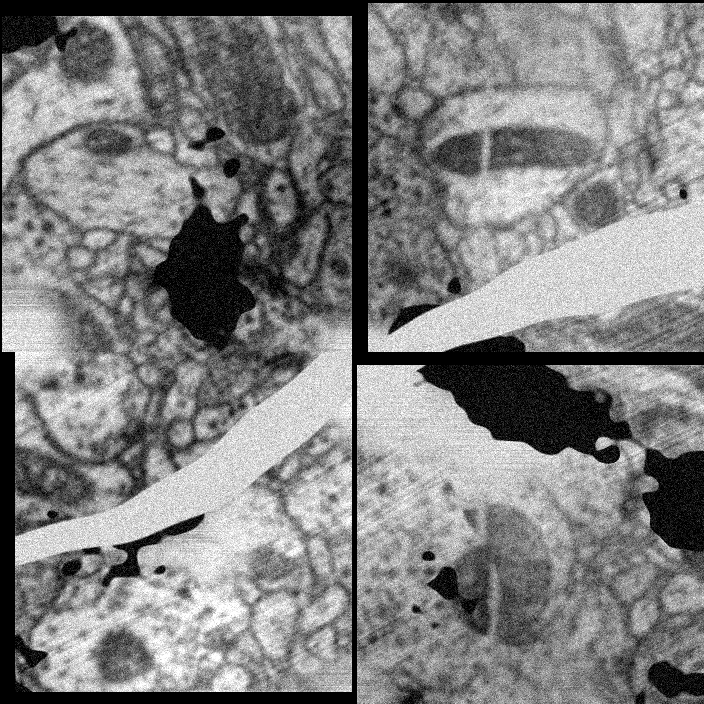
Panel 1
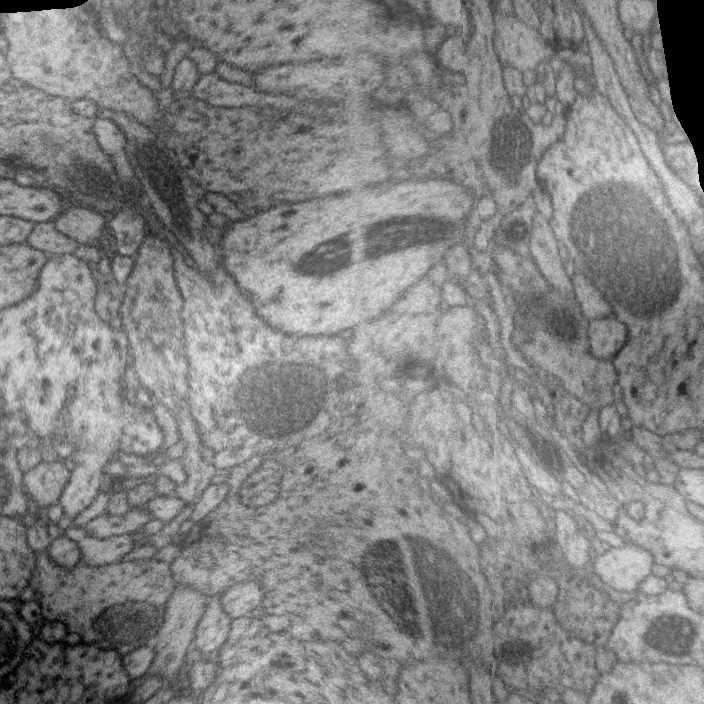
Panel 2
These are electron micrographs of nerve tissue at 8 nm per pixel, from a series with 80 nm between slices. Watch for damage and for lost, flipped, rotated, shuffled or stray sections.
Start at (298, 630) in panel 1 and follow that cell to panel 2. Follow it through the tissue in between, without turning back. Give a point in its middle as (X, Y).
(240, 600)

